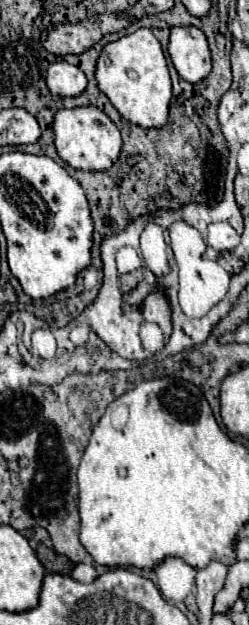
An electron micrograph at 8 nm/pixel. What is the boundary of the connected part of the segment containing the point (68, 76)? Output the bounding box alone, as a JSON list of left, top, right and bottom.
[46,59,86,97]

